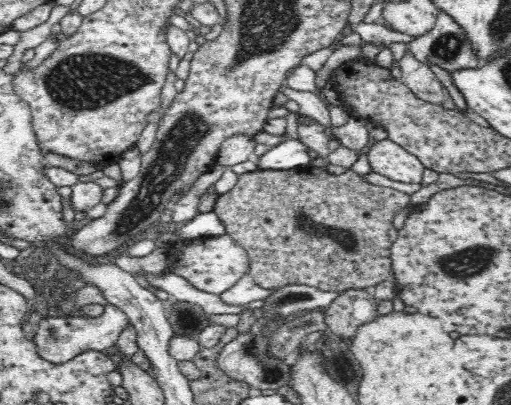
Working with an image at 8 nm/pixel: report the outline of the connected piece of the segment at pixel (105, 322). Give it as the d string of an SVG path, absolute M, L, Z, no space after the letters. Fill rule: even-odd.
M109 303L104 305L103 314L97 317L74 318L67 315L61 318L53 318L51 313L51 317L42 318L35 325L33 338L35 351L39 353L42 359L55 364L66 363L85 351L105 351L116 344L116 340L119 338L119 334L123 332L123 328L127 326L127 322L129 321L125 312Z

